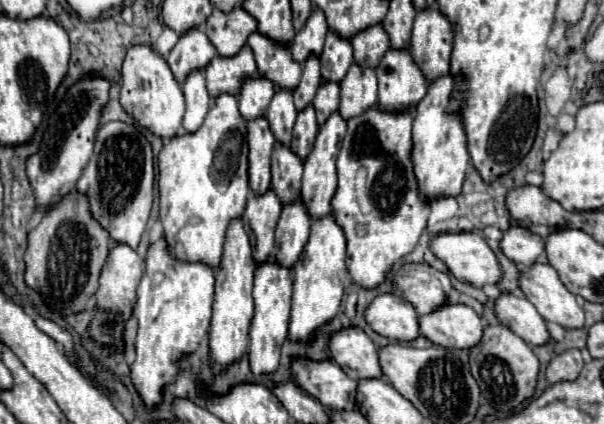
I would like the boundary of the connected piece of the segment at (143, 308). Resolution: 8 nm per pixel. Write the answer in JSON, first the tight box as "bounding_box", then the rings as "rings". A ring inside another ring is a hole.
{"bounding_box":[131,244,213,408],"rings":[[[151,244],[147,250],[145,258],[145,272],[143,278],[137,286],[137,302],[133,308],[133,314],[139,320],[139,330],[137,330],[137,358],[131,364],[131,378],[139,394],[143,396],[147,408],[153,408],[161,402],[161,388],[171,382],[177,374],[177,360],[183,354],[191,354],[199,348],[199,342],[207,336],[209,322],[211,322],[211,304],[213,304],[213,268],[205,262],[185,262],[177,260],[167,244]]]}

